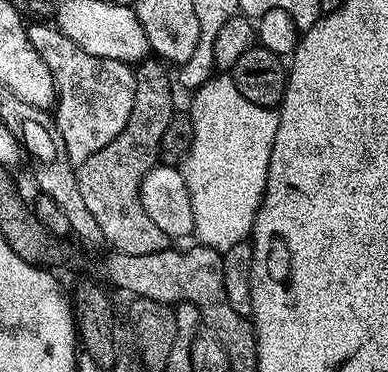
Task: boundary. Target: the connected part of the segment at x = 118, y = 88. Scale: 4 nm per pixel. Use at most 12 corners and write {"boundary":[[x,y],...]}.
{"boundary":[[31,24],[74,165],[122,133],[135,70]]}

